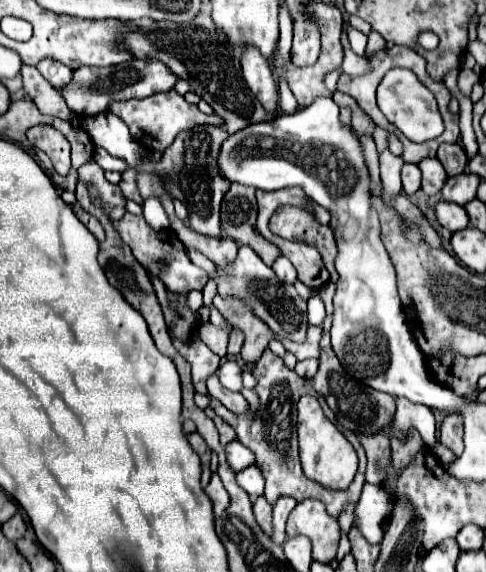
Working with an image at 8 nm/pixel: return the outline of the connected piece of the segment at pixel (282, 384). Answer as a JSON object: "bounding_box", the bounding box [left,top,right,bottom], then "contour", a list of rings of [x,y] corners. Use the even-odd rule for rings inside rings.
{"bounding_box":[209,348,367,518],"contour":[[[269,348],[253,364],[251,372],[257,378],[257,386],[253,388],[253,392],[259,396],[259,410],[255,414],[251,410],[247,410],[245,414],[239,414],[239,416],[231,414],[215,398],[211,398],[209,406],[215,410],[217,416],[221,416],[225,422],[229,422],[235,428],[237,440],[255,454],[255,466],[259,466],[261,474],[265,478],[265,498],[269,504],[275,504],[277,498],[281,498],[281,496],[291,496],[297,502],[301,502],[305,498],[317,498],[325,504],[329,516],[339,518],[339,514],[345,510],[345,504],[355,504],[359,500],[361,486],[365,482],[363,474],[365,474],[365,464],[367,464],[363,446],[355,440],[355,436],[351,438],[351,444],[355,446],[355,452],[359,454],[359,472],[347,490],[337,492],[337,490],[317,486],[317,482],[311,482],[309,478],[305,478],[305,474],[301,470],[299,452],[297,452],[297,426],[295,426],[295,406],[297,406],[299,398],[303,394],[317,394],[317,392],[313,390],[313,386],[307,378],[299,378],[295,374],[295,370],[289,370],[283,364],[283,360],[277,354],[273,354]]]}

